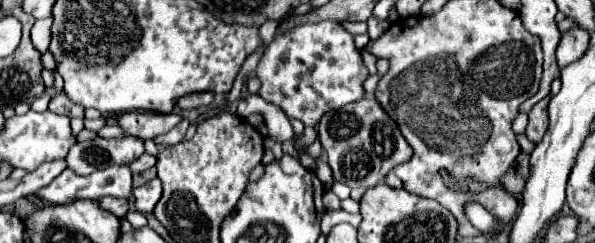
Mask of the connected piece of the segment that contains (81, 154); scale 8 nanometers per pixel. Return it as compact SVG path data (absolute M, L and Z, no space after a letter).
M125 135L125 139L97 137L93 141L75 143L69 149L65 163L77 175L89 175L109 165L129 165L143 153L145 153L143 141L139 141L137 137L131 135Z

